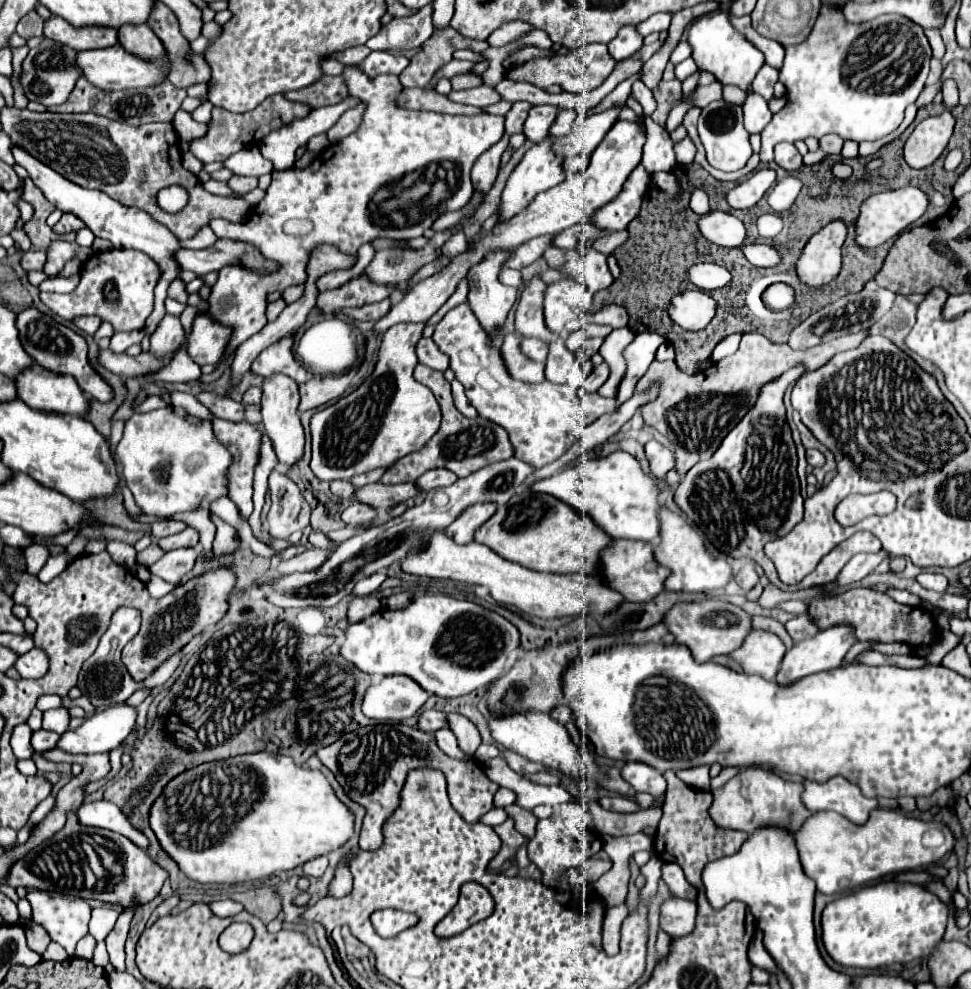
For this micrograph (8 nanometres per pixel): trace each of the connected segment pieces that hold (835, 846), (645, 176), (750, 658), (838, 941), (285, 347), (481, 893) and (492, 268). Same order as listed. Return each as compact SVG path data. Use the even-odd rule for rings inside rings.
M884 808L872 810L868 822L862 826L834 812L816 812L794 836L804 872L816 880L816 888L822 894L838 894L888 874L926 868L954 846L954 836L944 824L922 822Z
M642 164L636 166L630 178L624 182L624 188L618 194L618 198L598 208L588 218L588 222L592 222L600 230L610 230L610 232L626 230L628 222L634 220L640 212L640 202L648 188L648 182L650 182L650 174L646 172L646 168Z
M752 628L742 646L730 656L742 666L746 674L758 674L766 680L774 680L784 654L786 648L776 634Z
M880 882L830 902L822 912L822 942L830 958L852 968L880 968L926 958L942 940L948 908L918 884Z
M290 336L278 340L278 342L274 342L274 346L268 346L266 350L262 350L262 354L258 354L258 358L252 362L252 372L258 376L264 376L264 378L270 374L286 374L286 376L294 378L298 384L304 384L312 378L312 374L308 370L304 370L300 366L300 362L294 360Z
M476 882L464 884L460 890L458 904L454 906L454 910L450 910L450 914L446 914L436 924L434 934L440 938L450 938L454 934L460 934L472 924L488 918L492 910L494 910L494 900L490 898L490 892L484 886Z
M514 250L488 254L486 260L480 262L480 264L476 264L476 266L470 270L470 274L468 274L470 290L468 290L468 298L466 298L466 302L468 302L470 310L476 314L480 326L484 328L484 332L490 334L490 336L492 336L496 330L502 328L502 324L506 322L506 316L508 316L512 304L514 304L517 299L517 288L508 287L498 282L498 272L502 270L504 262L510 258L512 252L514 252Z

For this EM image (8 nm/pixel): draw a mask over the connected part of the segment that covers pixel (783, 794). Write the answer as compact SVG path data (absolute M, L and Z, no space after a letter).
M750 766L744 768L740 774L736 774L732 780L728 780L722 788L712 790L712 806L710 816L720 828L732 828L742 832L752 832L758 826L786 826L792 834L804 824L804 820L812 814L800 800L802 796L802 784L782 780L770 770Z

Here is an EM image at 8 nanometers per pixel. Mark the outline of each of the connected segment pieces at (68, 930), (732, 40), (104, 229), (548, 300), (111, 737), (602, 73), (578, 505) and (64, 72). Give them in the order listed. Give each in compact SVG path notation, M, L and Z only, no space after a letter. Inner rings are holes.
M28 890L28 902L32 906L32 920L40 924L50 936L52 942L60 944L70 958L76 956L76 944L80 938L88 934L88 920L90 920L90 906L82 898L64 896L64 894L48 894L40 890Z
M716 10L716 12L710 12L710 14L698 18L688 32L688 42L694 48L692 58L698 64L698 68L714 74L724 86L732 84L742 90L748 90L752 80L756 78L758 70L764 66L764 54L758 48L754 48L728 22L728 10Z
M12 144L12 156L14 156L16 164L22 164L22 168L26 168L28 176L42 190L46 200L52 202L58 210L80 218L94 232L94 236L110 240L114 244L114 248L142 250L144 254L150 254L150 258L154 258L154 262L158 262L158 266L162 266L162 278L158 278L158 286L156 286L156 306L154 306L154 312L148 316L144 327L145 333L151 335L166 314L166 310L164 310L166 290L168 290L170 282L174 278L178 278L178 274L182 272L182 268L178 266L178 260L176 260L176 254L182 248L180 240L166 226L162 226L160 222L154 222L154 218L150 218L150 214L146 214L144 210L122 206L120 202L114 202L100 190L86 190L86 188L62 178L58 172L54 172L46 164L38 162L38 158L32 158L32 154L26 154L26 150L22 150L20 146Z
M566 278L554 282L544 292L544 322L554 334L570 334L582 326L582 322L592 322L588 312L592 304L592 294L586 284Z
M126 704L108 706L84 720L76 730L62 734L58 748L70 754L100 754L120 746L136 726L136 708Z
M588 44L580 50L570 50L568 54L556 54L554 58L538 58L538 60L530 60L526 64L514 66L506 72L506 78L514 82L528 82L538 88L548 88L552 84L558 84L564 92L582 94L582 92L590 92L598 88L610 76L614 66L616 66L616 60L608 54L606 44Z
M614 452L606 458L596 460L580 458L574 466L568 466L550 478L536 480L528 490L550 494L558 500L568 502L574 510L586 514L610 538L656 542L660 536L660 486L650 474L642 472L638 460L628 452Z
M44 38L40 46L32 48L24 60L24 74L22 74L22 88L28 96L28 100L40 102L48 108L64 104L68 100L70 92L74 90L76 80L80 78L80 70L78 70L78 66L74 66L76 54L78 54L78 50L64 46L60 42L48 40L48 38Z

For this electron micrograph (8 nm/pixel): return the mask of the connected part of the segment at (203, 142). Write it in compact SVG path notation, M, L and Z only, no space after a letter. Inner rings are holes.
M282 94L266 98L256 110L246 112L246 114L230 114L228 110L212 108L212 124L210 124L208 134L204 138L194 140L190 150L204 164L208 164L208 162L224 162L230 154L236 154L238 150L242 150L242 146L248 146L250 140L262 140L268 130L280 128L280 126L292 122L294 118L304 118L308 112L310 110L306 110L306 104L288 102Z

